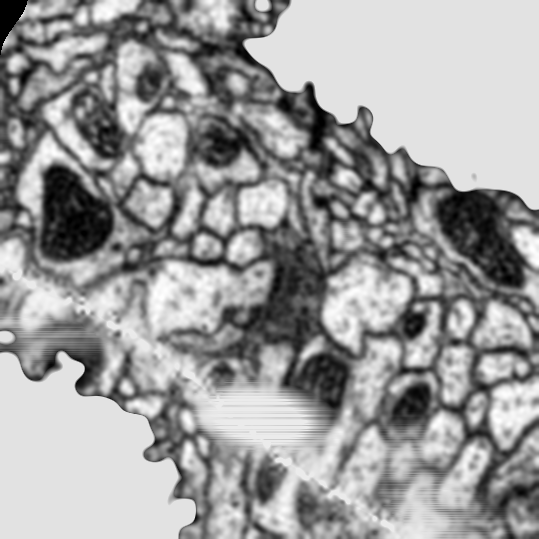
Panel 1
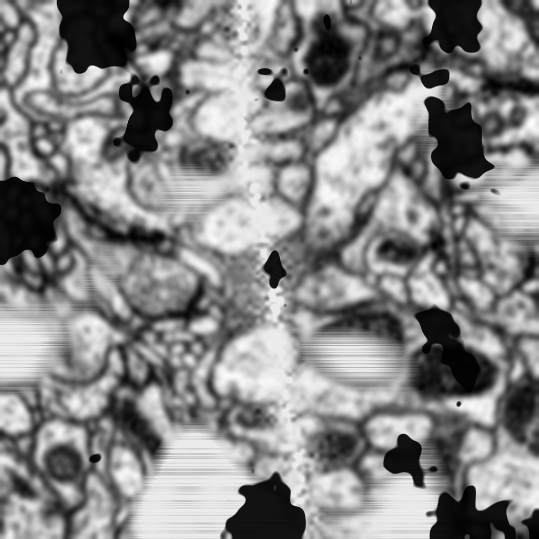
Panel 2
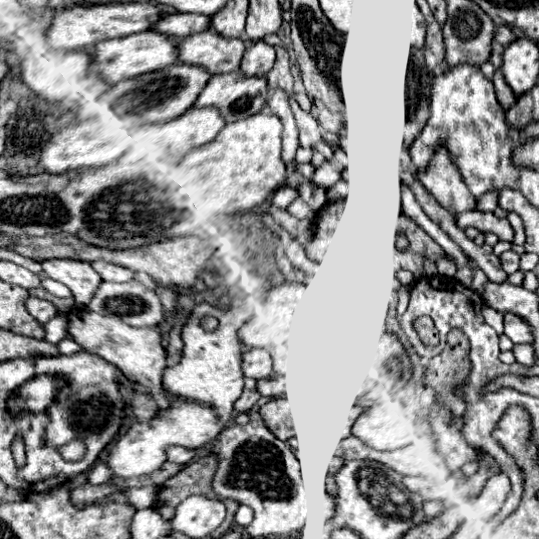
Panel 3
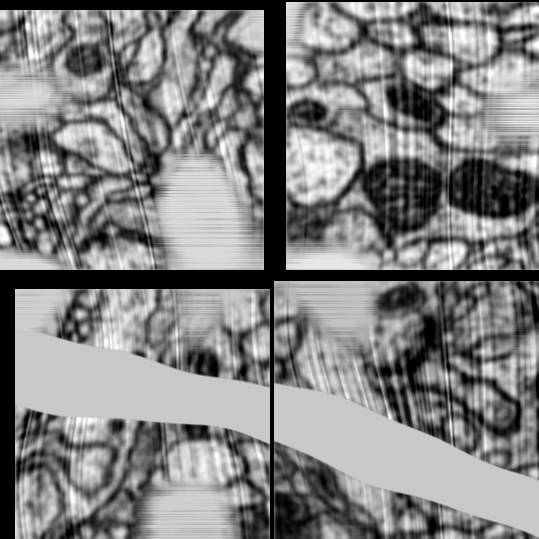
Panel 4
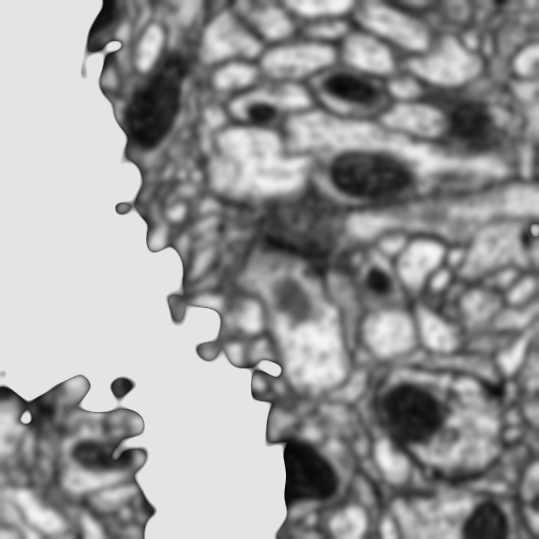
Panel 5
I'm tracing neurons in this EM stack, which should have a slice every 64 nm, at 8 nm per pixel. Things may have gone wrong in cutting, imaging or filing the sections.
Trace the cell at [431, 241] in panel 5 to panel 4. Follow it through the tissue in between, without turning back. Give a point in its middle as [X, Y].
[443, 258]

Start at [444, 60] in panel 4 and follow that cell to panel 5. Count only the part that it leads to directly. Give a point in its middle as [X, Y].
[362, 52]

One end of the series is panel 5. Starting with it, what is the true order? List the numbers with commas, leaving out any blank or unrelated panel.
5, 1, 3, 2, 4

